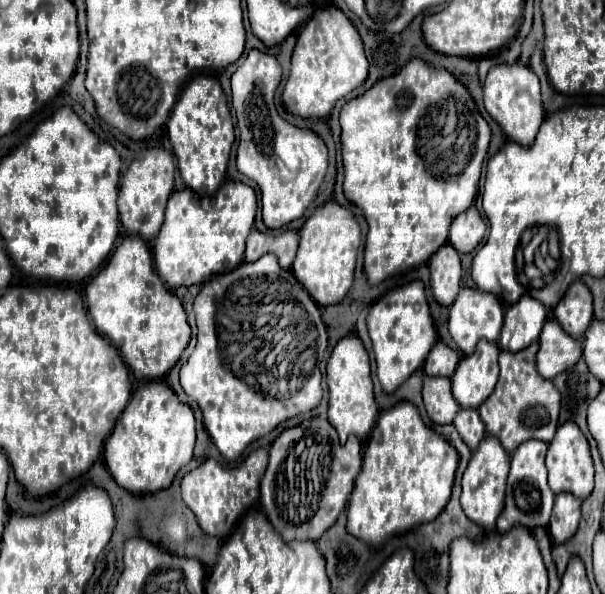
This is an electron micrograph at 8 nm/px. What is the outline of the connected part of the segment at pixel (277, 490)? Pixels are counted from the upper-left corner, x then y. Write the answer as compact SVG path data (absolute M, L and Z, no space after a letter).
M320 417L282 431L272 443L268 469L260 483L260 505L284 543L318 541L322 533L334 525L340 511L346 507L360 473L360 451L358 437L350 435L348 443L342 445L334 427Z

